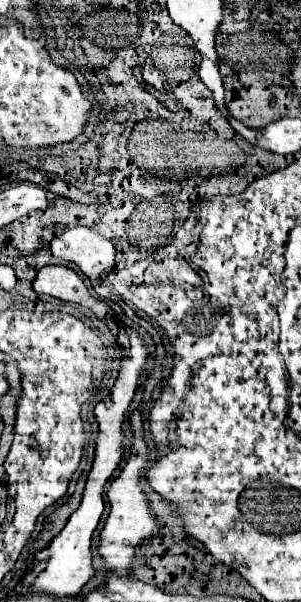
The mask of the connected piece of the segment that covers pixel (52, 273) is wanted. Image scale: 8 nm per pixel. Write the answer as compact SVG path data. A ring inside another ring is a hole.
M45 266L39 270L33 290L37 294L49 294L63 302L75 302L89 308L99 319L104 319L110 313L110 307L103 301L93 298L85 288L83 280L65 266Z

